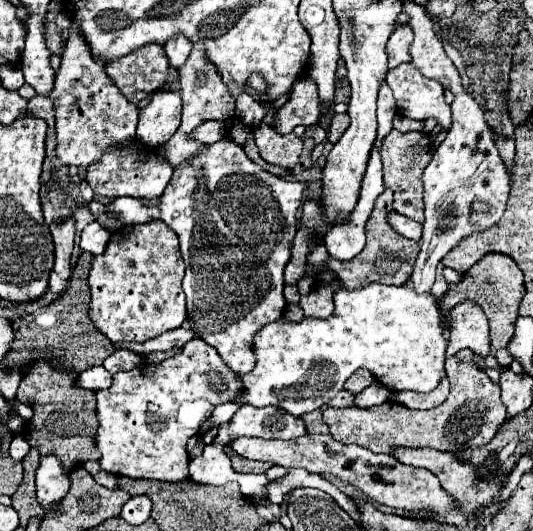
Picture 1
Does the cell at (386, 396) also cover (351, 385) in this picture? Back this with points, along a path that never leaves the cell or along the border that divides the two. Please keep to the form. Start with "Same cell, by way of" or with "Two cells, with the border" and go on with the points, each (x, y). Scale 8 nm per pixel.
Two cells, with the border (355, 395), (359, 394), (362, 390), (364, 390), (364, 388), (371, 386), (372, 382), (375, 381)

